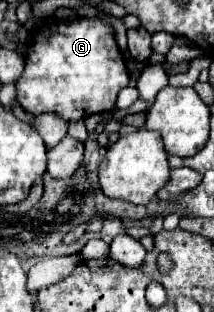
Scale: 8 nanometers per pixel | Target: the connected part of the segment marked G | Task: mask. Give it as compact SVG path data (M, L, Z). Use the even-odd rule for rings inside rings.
M100 18L74 22L44 20L24 54L26 68L18 88L18 104L30 114L56 112L64 120L80 120L112 110L116 96L128 86L128 72L114 40L114 30Z

